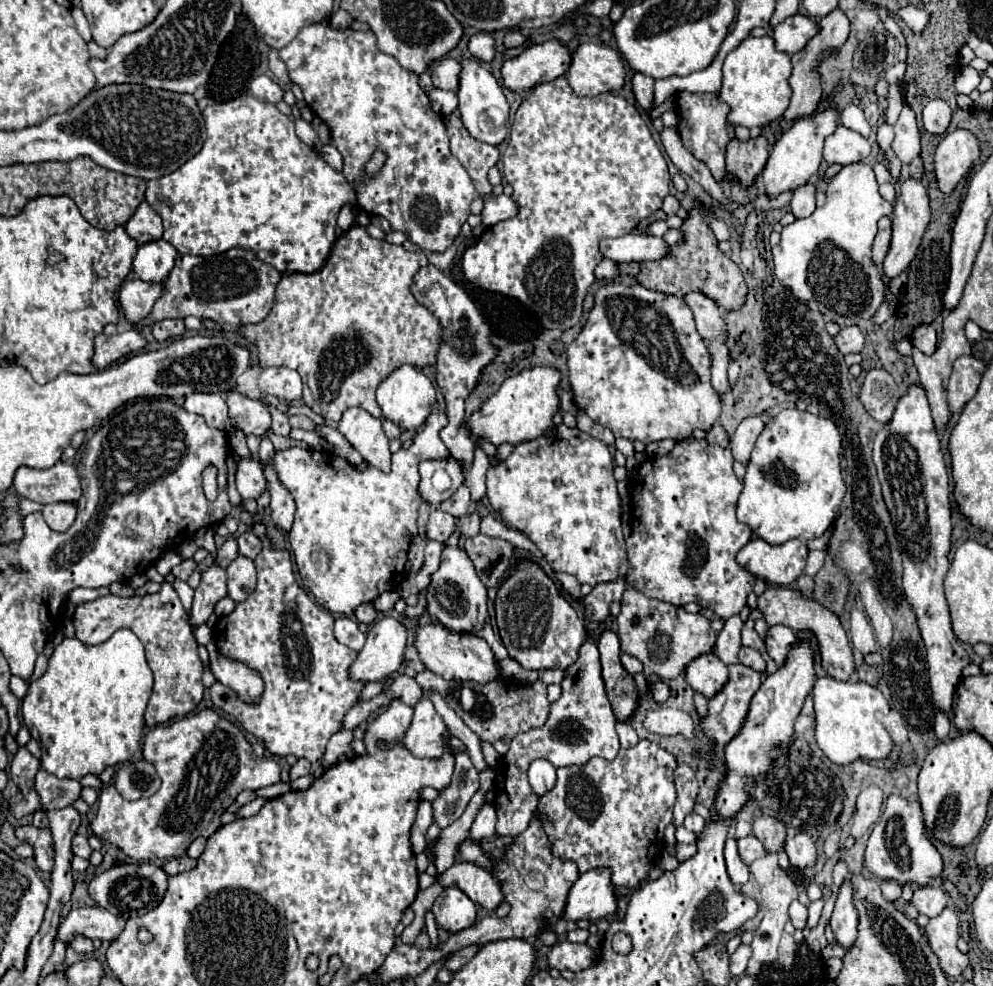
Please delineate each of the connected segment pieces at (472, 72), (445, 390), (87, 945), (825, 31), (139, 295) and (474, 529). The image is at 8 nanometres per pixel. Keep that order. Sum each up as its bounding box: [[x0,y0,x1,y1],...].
[[458,59,508,145],[412,265,498,463],[70,937,94,955],[784,9,850,119],[118,279,162,325],[456,513,482,537]]

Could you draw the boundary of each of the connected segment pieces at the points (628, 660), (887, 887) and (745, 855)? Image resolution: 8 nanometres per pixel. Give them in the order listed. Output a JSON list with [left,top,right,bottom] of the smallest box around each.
[[622,653,642,675],[882,881,902,903],[738,835,766,865]]

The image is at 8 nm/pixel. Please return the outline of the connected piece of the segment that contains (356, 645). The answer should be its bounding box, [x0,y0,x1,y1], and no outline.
[334,617,366,651]

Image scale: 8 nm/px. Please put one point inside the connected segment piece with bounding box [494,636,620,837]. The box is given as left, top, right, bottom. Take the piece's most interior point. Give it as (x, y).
(581, 725)

